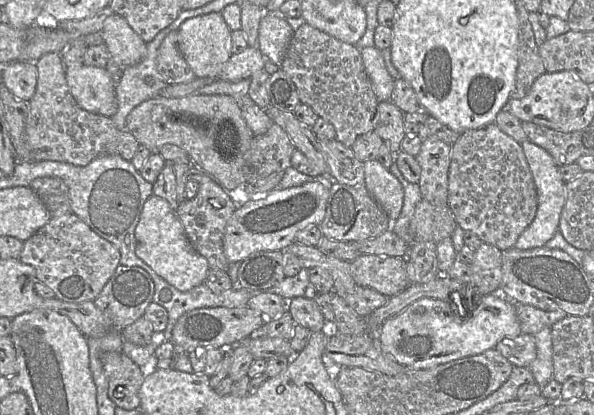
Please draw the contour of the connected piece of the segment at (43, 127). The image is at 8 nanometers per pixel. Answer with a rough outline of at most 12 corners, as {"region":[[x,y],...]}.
{"region":[[59,53],[36,62],[26,135],[33,162],[131,161],[140,145],[81,109]]}

